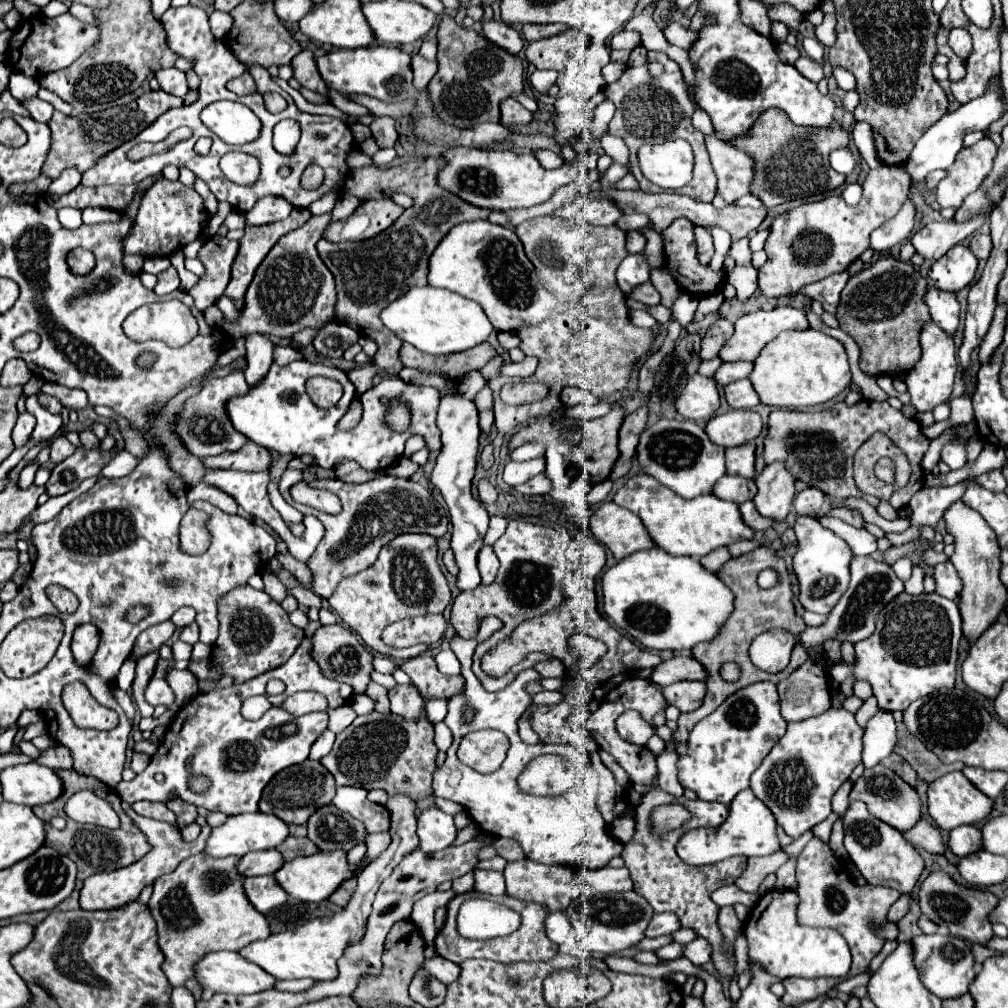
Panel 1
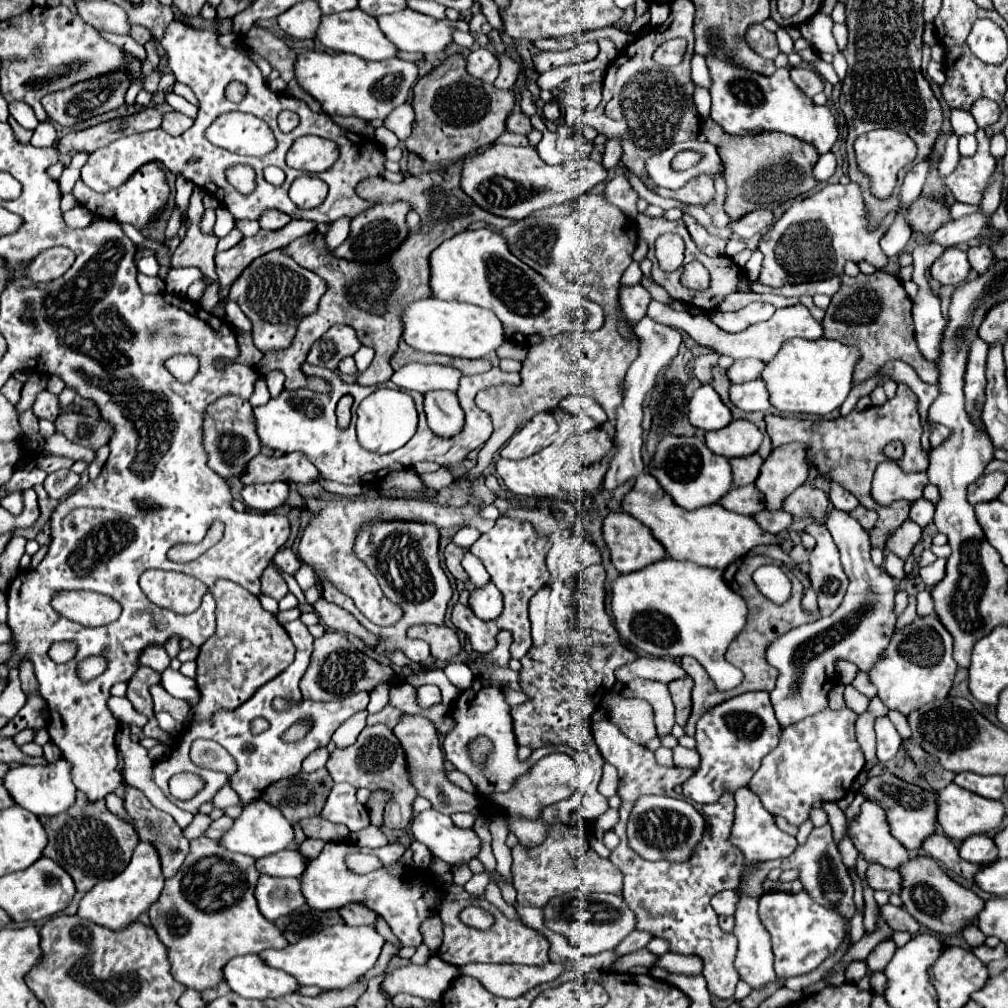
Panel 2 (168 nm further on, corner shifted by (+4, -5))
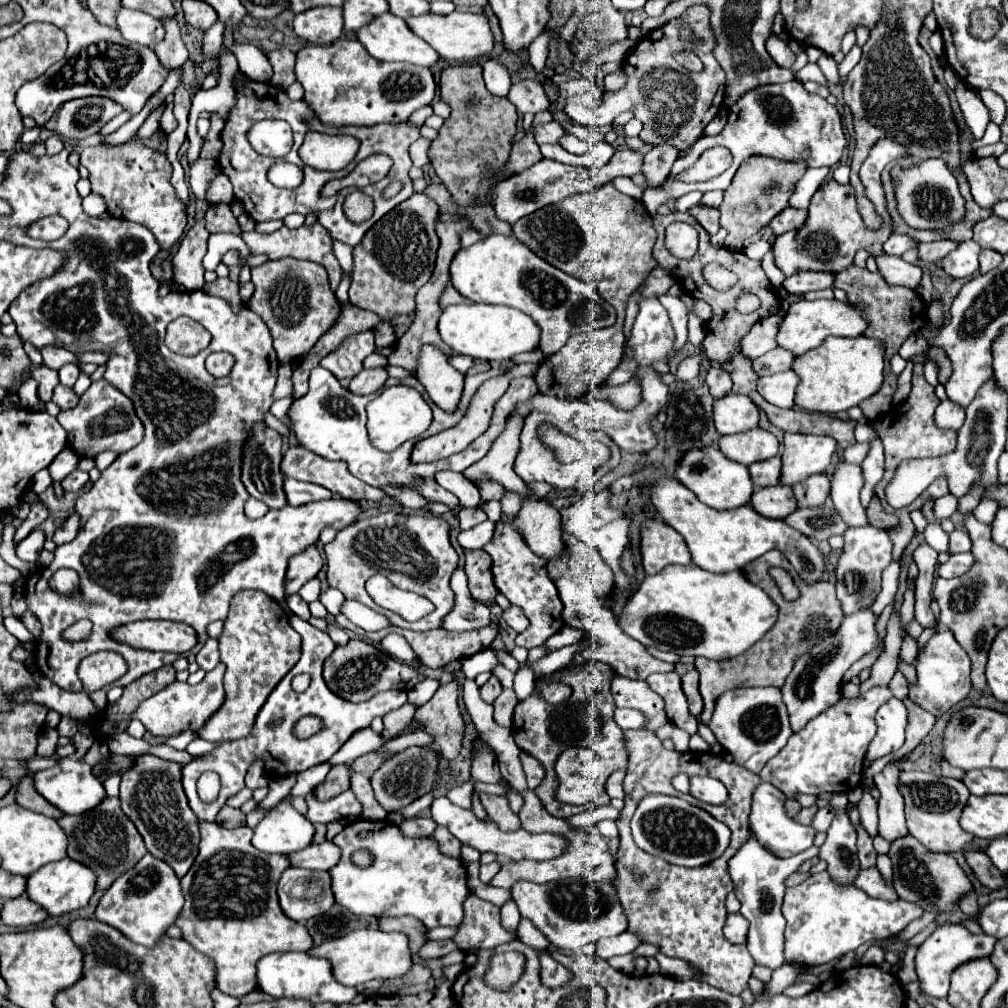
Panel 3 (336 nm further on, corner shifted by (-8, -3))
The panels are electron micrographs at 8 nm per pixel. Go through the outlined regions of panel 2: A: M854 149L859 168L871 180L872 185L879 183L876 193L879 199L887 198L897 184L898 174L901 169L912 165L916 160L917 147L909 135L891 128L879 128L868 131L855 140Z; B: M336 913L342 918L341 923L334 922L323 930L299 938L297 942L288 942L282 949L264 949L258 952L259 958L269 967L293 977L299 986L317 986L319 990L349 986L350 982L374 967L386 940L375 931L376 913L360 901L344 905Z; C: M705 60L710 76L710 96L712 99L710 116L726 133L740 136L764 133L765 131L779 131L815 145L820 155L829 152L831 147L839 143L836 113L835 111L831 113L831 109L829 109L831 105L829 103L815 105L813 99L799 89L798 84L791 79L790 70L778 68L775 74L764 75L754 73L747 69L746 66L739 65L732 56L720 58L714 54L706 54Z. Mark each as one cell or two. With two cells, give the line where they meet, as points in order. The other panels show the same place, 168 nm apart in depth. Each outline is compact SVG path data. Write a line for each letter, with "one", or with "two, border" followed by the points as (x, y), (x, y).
A: one
B: two, border (342, 922), (350, 925), (370, 924), (373, 926)
C: one

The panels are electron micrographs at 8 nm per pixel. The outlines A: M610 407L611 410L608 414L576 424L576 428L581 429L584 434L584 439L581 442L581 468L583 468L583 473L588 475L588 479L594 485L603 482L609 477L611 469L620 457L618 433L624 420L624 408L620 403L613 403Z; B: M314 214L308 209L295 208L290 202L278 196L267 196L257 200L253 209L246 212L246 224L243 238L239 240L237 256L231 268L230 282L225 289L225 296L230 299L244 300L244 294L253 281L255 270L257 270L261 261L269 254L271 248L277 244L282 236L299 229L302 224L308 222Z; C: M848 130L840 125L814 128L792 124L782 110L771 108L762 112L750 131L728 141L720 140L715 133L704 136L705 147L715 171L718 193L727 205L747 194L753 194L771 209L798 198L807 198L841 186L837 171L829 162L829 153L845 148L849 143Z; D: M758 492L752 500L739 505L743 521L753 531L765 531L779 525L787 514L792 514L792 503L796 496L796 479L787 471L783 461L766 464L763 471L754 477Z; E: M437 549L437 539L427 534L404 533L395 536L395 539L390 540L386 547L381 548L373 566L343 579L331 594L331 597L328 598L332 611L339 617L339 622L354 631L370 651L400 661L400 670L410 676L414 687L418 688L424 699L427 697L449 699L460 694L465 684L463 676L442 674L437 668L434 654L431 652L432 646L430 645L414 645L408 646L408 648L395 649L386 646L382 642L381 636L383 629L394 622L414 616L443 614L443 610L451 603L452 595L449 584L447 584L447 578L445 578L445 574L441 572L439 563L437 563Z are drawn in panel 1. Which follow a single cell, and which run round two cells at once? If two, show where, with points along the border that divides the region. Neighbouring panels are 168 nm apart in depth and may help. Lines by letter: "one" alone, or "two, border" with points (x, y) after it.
A: one
B: two, border (293, 207), (282, 219), (263, 225), (247, 226)
C: two, border (726, 142), (747, 152), (753, 160), (751, 192)
D: two, border (752, 500), (755, 507), (775, 525)
E: two, border (430, 652), (424, 652), (418, 656), (400, 661)

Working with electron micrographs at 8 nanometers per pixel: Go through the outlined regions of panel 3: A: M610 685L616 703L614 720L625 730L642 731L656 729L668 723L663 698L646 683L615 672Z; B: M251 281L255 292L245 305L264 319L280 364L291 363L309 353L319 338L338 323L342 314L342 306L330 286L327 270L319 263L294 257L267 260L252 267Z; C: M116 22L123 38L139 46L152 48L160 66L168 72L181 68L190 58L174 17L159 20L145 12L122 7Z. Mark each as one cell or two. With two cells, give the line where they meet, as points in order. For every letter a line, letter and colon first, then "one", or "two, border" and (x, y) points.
A: two, border (616, 708), (638, 708), (648, 720), (648, 729)
B: one
C: two, border (162, 20), (164, 35), (152, 48)

